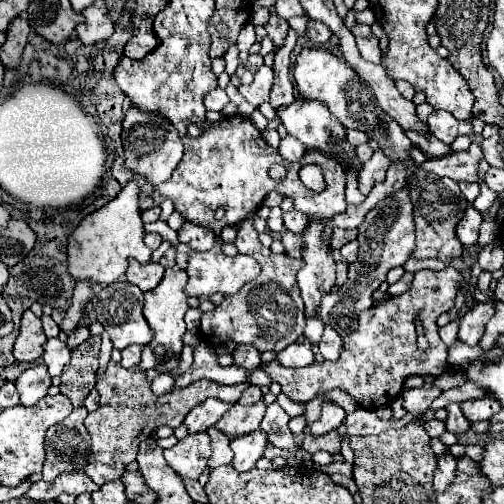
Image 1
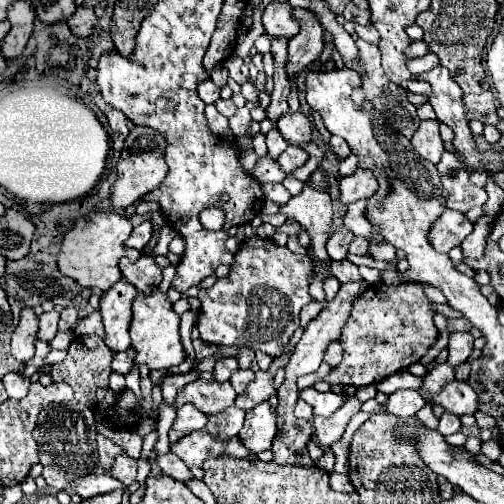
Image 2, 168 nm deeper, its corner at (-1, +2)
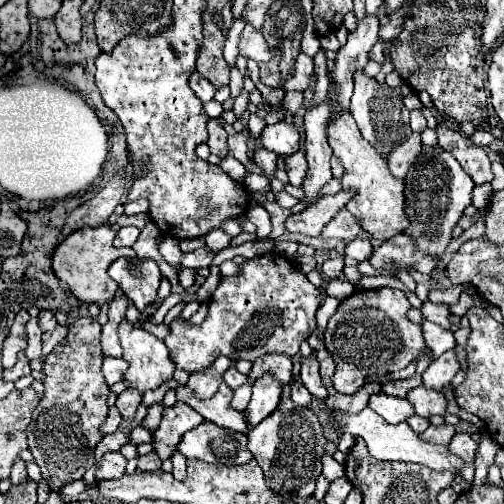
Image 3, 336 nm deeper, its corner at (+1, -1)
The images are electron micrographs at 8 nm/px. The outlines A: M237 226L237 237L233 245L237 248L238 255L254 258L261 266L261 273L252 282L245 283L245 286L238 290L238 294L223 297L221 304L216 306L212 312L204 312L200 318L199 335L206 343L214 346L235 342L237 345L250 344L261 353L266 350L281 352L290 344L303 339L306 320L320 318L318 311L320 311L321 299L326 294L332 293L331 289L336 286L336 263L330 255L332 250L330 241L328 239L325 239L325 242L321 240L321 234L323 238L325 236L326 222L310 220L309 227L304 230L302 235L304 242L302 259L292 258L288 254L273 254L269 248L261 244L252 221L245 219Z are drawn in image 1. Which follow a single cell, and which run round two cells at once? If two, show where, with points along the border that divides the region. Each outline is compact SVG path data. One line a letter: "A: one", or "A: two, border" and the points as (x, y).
A: two, border (302, 259), (296, 274), (296, 283), (306, 319)

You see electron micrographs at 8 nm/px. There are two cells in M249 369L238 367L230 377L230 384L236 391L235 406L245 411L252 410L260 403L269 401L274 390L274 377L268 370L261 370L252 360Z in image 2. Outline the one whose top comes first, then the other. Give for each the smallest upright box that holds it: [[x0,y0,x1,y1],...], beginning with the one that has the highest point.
[[235,360,274,411],[229,367,254,395]]

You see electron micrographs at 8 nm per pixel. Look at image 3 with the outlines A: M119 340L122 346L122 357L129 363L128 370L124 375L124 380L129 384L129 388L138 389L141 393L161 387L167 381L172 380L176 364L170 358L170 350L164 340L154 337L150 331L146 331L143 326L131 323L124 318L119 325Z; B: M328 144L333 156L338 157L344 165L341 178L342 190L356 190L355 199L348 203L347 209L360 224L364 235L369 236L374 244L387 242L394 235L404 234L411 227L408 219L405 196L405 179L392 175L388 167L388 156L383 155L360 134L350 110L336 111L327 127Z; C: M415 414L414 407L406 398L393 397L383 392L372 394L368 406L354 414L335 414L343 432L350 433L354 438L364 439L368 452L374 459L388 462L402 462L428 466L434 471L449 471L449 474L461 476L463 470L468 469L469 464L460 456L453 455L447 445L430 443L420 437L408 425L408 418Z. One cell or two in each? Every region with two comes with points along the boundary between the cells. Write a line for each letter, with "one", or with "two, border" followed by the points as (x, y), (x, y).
A: one
B: one
C: two, border (367, 406), (388, 422), (406, 422)

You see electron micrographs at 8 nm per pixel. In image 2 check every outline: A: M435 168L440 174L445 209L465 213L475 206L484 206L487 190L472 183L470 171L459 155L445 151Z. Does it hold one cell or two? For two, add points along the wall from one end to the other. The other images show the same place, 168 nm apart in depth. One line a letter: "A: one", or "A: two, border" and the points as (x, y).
A: one

